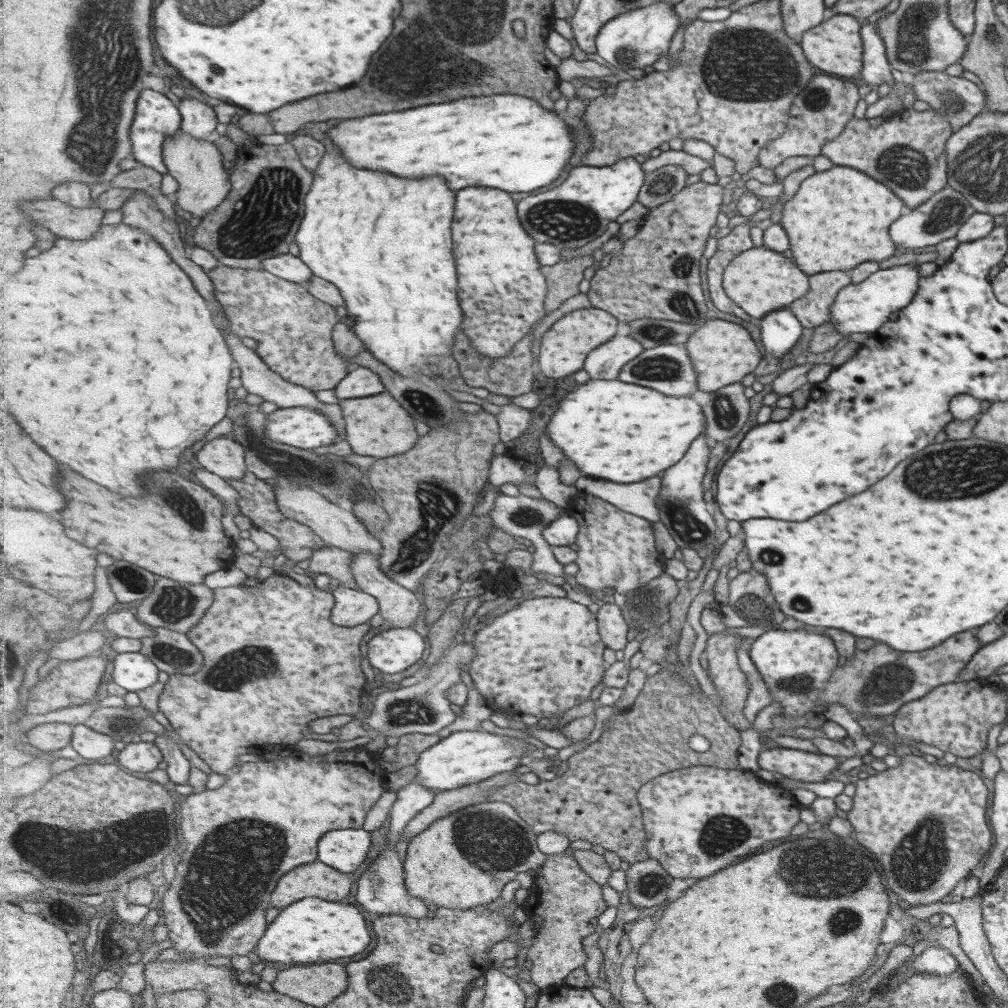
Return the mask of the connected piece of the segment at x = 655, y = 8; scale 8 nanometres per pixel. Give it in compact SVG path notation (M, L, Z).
M659 1L645 8L624 12L610 20L598 34L598 54L619 70L643 69L655 64L661 55L667 56L669 40L677 30L677 11L674 5Z

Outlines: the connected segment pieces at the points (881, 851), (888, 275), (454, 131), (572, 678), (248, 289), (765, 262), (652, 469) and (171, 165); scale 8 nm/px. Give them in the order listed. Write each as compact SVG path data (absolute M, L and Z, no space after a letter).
M902 756L901 762L895 768L887 768L884 772L870 772L869 777L866 780L858 780L854 784L855 795L852 797L852 807L846 811L847 821L851 823L853 827L853 839L864 846L869 852L871 857L879 864L881 871L880 876L885 880L885 886L895 894L899 900L907 902L907 904L931 904L935 900L941 901L943 896L947 896L953 886L965 878L973 866L979 862L979 858L989 850L991 846L991 832L989 832L989 826L985 822L985 808L987 808L987 788L985 784L981 782L981 778L977 774L973 774L970 768L961 770L961 764L946 765L943 762L929 763L925 762L922 757L919 756Z
M902 262L869 274L869 277L858 284L849 284L838 292L832 306L830 324L842 336L853 333L870 334L887 322L889 314L901 311L907 307L918 291L918 267L913 262Z
M515 94L463 98L449 104L431 104L407 112L389 112L345 120L331 128L329 136L355 168L391 172L403 178L425 178L439 174L447 178L455 190L467 186L487 186L505 192L533 192L553 184L575 154L575 138L565 122L555 112L541 108L535 100Z
M537 597L523 600L518 607L514 607L506 613L495 617L487 626L483 627L480 631L477 631L477 636L475 636L473 643L476 646L477 654L470 664L469 673L472 676L475 688L485 697L488 707L491 708L491 710L494 710L494 712L532 714L539 719L563 718L571 708L575 708L575 706L579 706L579 704L583 704L583 702L591 698L595 686L601 684L608 669L605 660L603 660L603 652L605 652L605 648L608 646L602 639L598 613L593 614L587 606L579 604L579 602L573 602L573 600L569 600L569 598L566 597Z
M219 264L208 270L207 273L214 283L214 296L221 306L220 312L227 319L228 327L232 328L230 332L241 340L246 337L254 339L257 345L254 350L258 357L283 378L313 389L313 392L319 392L319 390L335 389L354 368L349 358L339 354L338 346L334 344L334 328L340 319L337 316L337 310L331 304L322 302L311 295L306 284L281 279L264 268L252 271Z
M763 246L751 247L734 256L722 272L722 288L727 298L753 320L759 320L769 312L783 310L807 293L807 275L781 253Z
M589 380L561 400L559 410L549 422L549 438L589 476L605 478L621 484L641 482L647 476L657 476L675 464L689 444L703 430L703 414L691 398L663 396L653 388L629 384L621 380Z
M179 130L177 135L167 138L164 146L168 172L179 184L175 202L181 207L181 212L195 222L196 216L203 219L217 210L232 191L231 174L227 174L223 166L223 154L211 141L212 138L198 139Z

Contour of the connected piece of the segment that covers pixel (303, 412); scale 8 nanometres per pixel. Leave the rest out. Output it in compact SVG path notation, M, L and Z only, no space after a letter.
M280 407L267 415L266 434L271 440L303 450L329 446L339 438L339 430L317 408Z

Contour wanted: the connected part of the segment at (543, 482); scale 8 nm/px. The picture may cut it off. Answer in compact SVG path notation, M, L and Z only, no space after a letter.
M543 465L536 473L537 480L535 486L537 486L542 496L554 502L555 504L566 509L572 500L579 494L579 490L571 484L565 484L559 476L559 470L555 470L553 466Z

